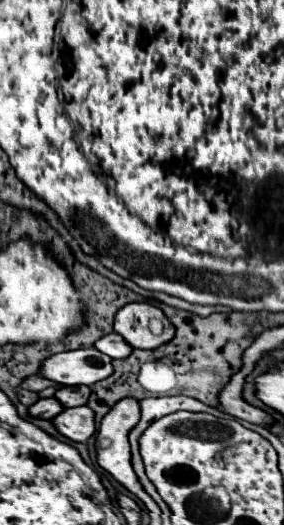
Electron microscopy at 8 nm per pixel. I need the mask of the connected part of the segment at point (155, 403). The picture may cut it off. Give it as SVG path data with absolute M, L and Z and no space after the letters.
M149 397L149 399L141 399L139 401L141 405L141 419L139 423L131 429L129 433L129 443L131 443L131 449L133 449L133 443L137 443L139 435L157 419L165 417L165 415L171 415L171 413L177 413L177 411L191 411L191 413L211 413L217 417L217 409L215 407L209 407L193 397Z

